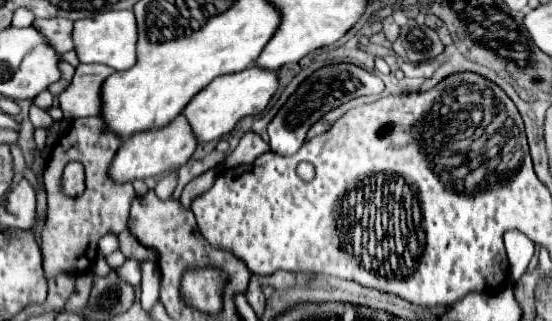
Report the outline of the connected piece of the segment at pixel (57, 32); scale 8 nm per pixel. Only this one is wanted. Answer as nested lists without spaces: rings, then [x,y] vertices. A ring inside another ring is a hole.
[[[52,18],[52,20],[34,20],[36,28],[40,28],[40,32],[46,34],[48,42],[54,44],[54,48],[64,54],[74,50],[74,40],[72,40],[72,20],[66,18]]]

